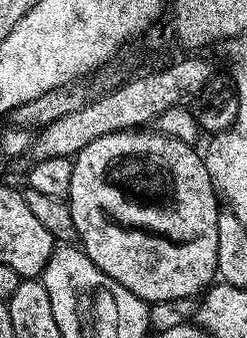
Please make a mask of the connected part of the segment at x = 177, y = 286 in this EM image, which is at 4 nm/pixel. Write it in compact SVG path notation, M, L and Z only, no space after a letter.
M123 130L111 132L100 138L94 138L81 152L76 153L72 160L72 173L70 174L70 190L66 197L66 203L72 221L76 227L76 236L80 240L79 247L85 257L91 260L92 267L105 272L110 278L114 278L116 284L124 287L126 292L131 292L133 297L145 302L175 302L201 293L217 279L216 263L218 262L218 214L222 211L221 205L216 205L218 189L212 181L212 175L204 165L203 155L191 144L182 142L173 136L165 136L159 130Z

